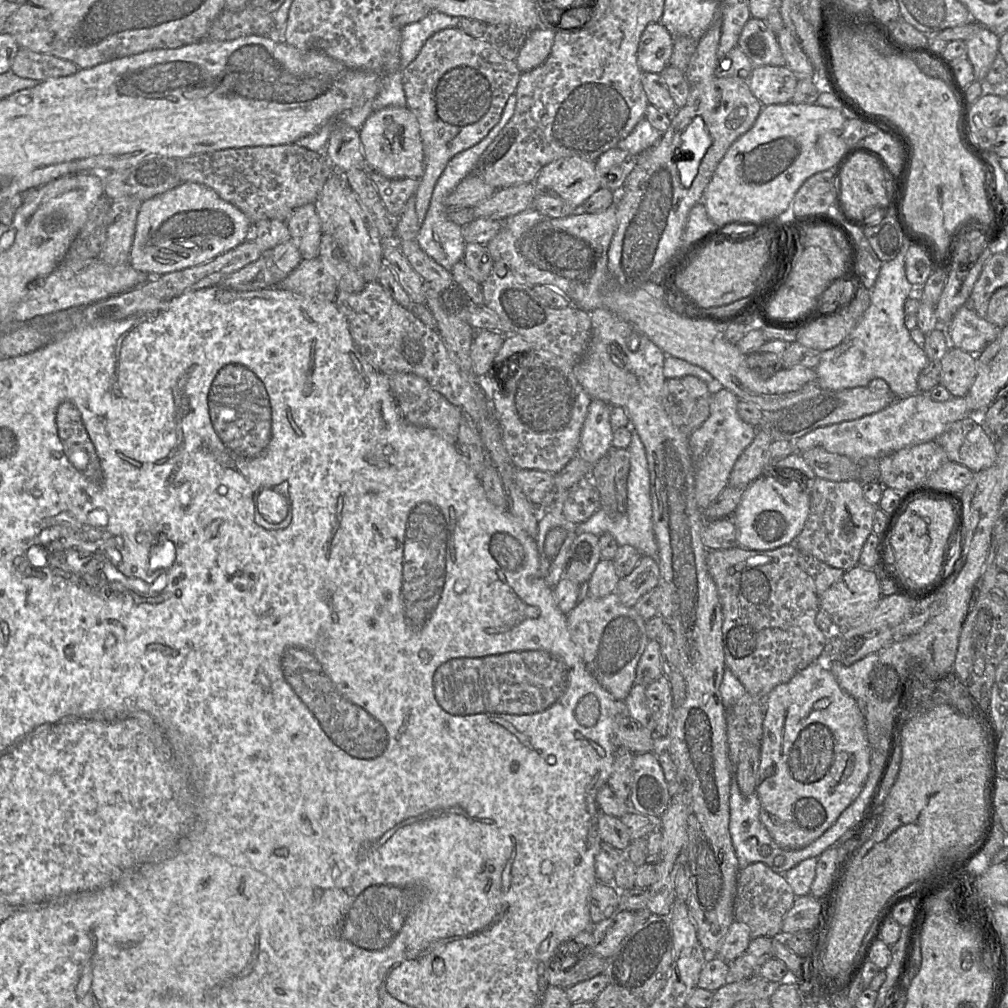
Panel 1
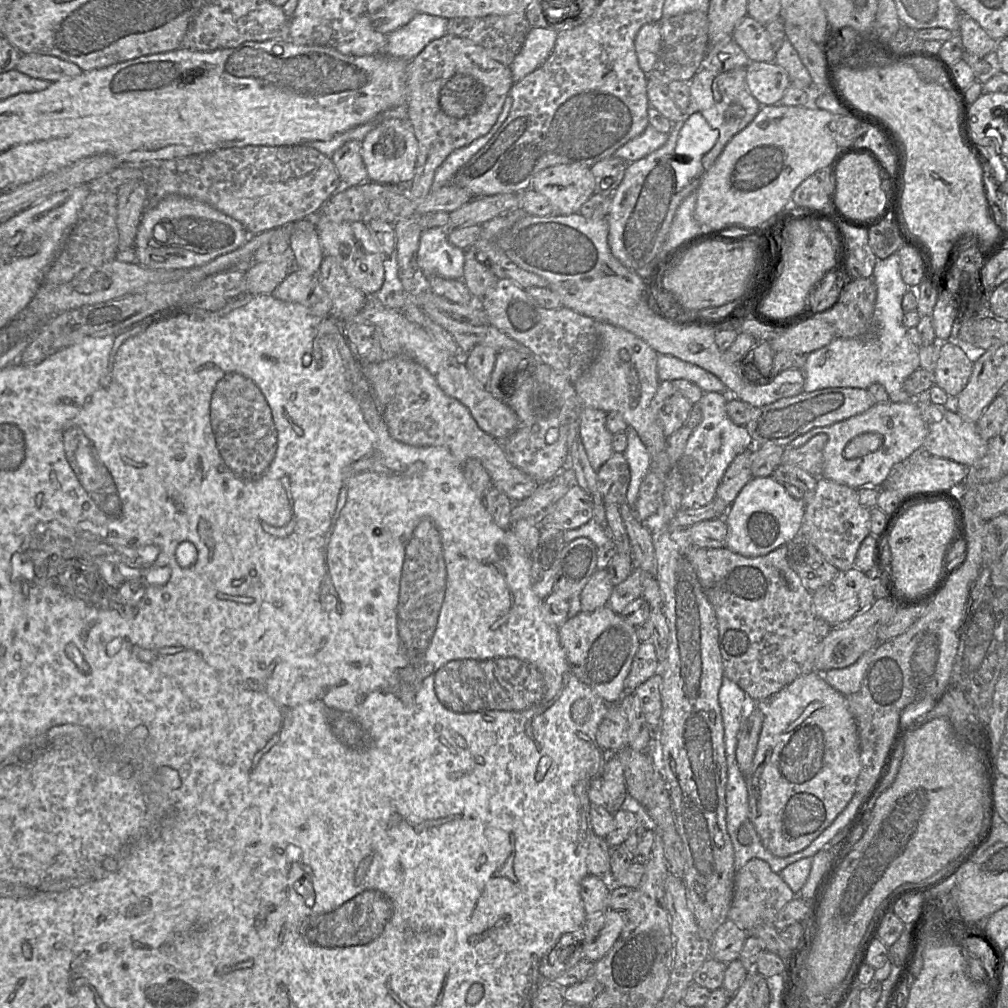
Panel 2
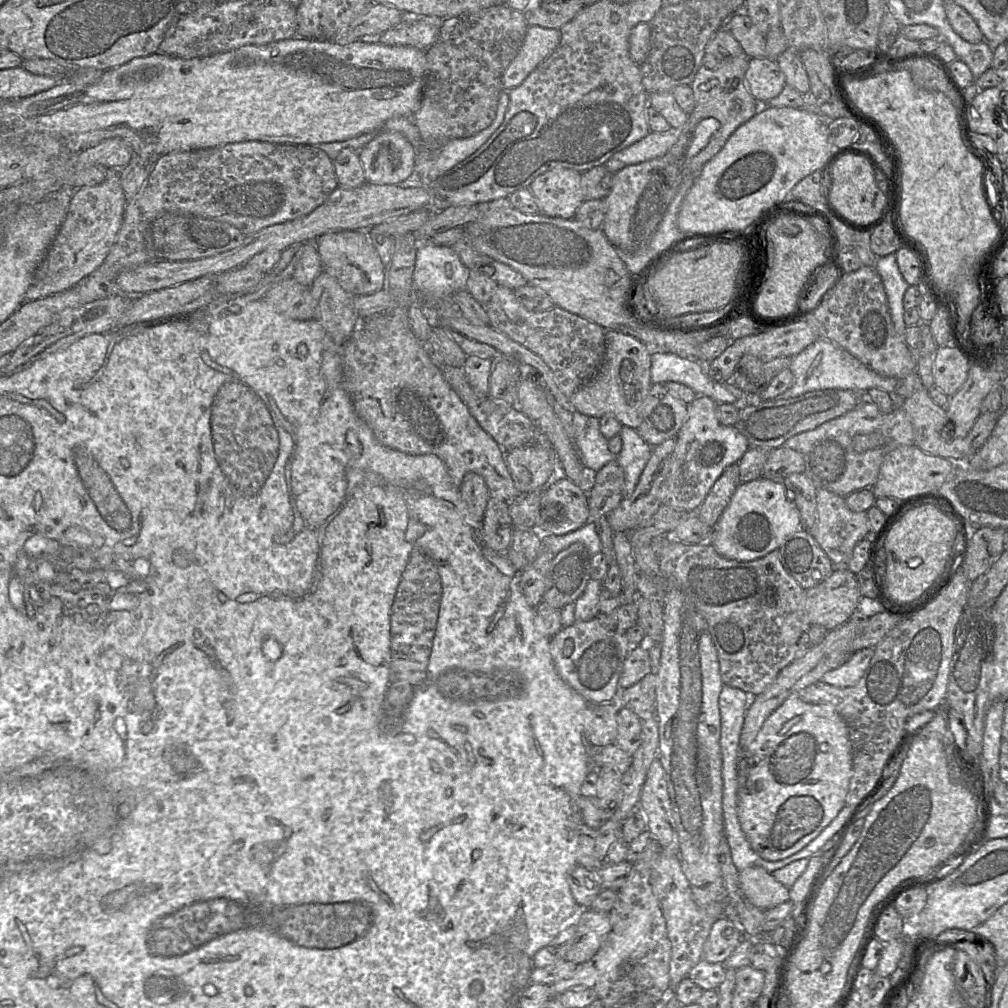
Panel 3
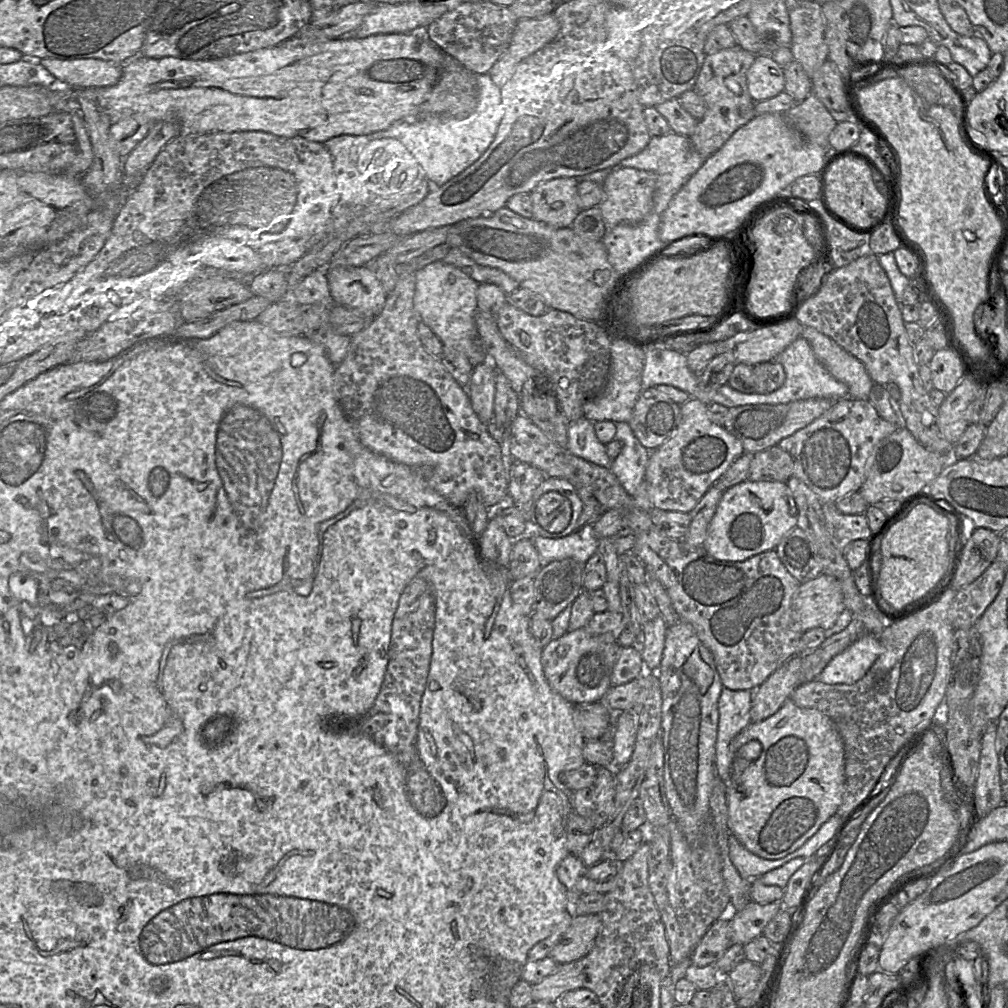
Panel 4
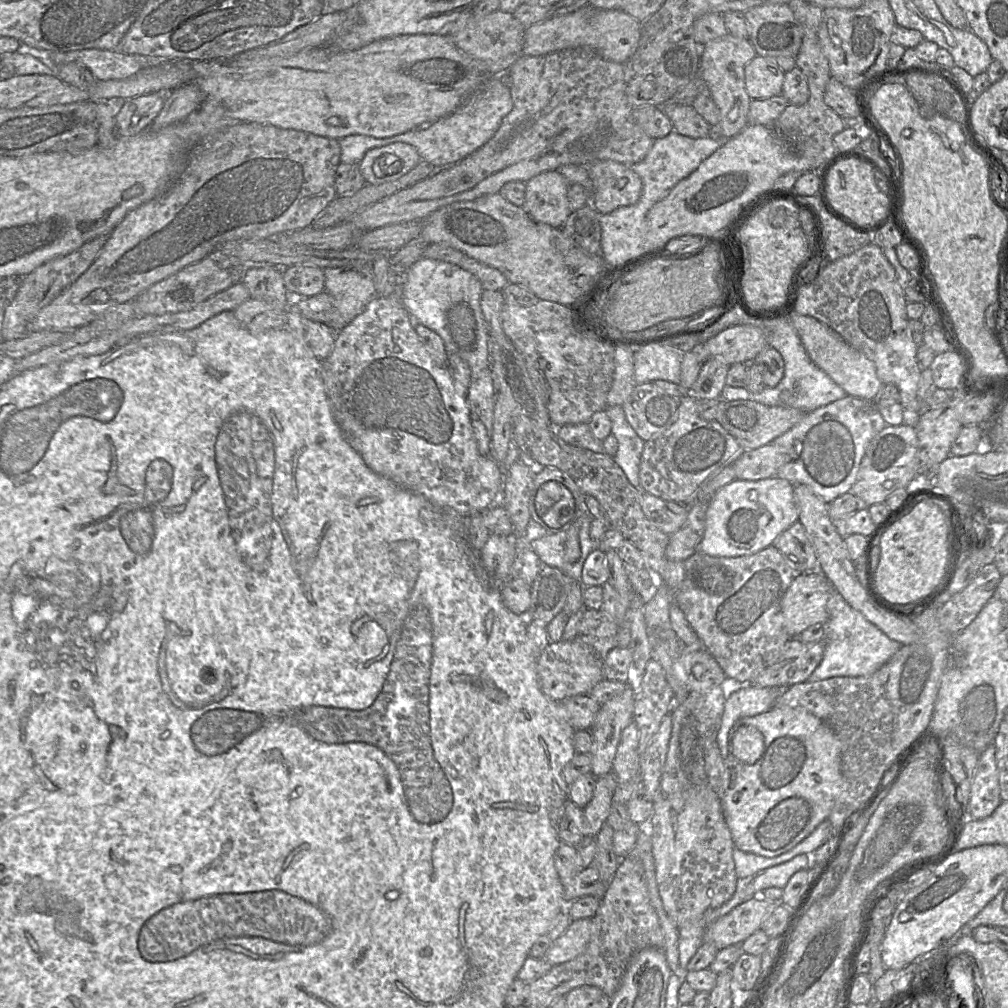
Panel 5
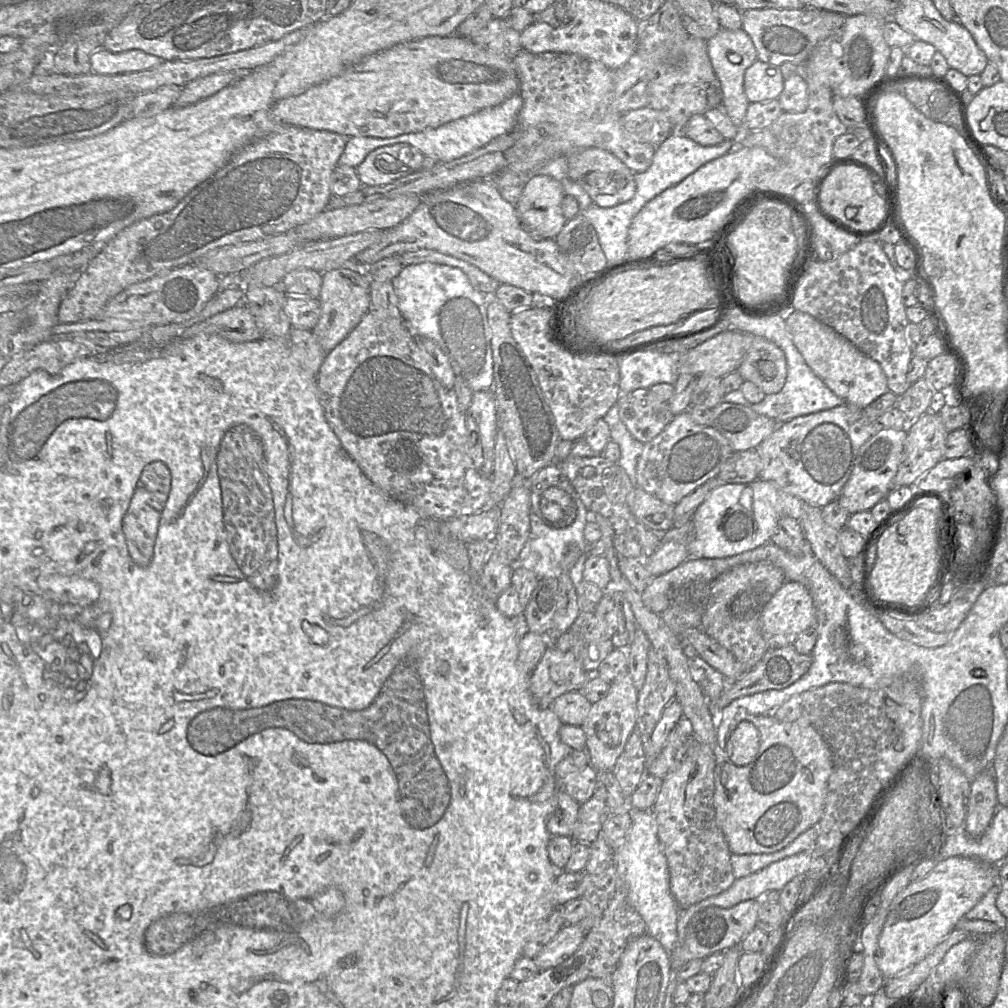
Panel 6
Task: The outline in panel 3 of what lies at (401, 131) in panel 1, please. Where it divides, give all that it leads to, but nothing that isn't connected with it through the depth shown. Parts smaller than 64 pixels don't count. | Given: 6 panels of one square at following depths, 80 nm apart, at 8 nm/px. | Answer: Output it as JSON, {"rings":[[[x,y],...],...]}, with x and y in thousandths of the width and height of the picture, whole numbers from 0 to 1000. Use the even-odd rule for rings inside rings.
{"rings":[[[377,131],[355,152],[362,181],[394,184],[413,172],[414,148],[395,131]]]}

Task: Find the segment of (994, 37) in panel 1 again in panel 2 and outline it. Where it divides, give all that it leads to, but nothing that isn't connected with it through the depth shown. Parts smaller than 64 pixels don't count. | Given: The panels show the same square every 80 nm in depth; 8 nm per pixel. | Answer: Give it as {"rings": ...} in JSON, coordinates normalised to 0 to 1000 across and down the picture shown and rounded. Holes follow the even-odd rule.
{"rings":[[[955,12],[951,13],[951,33],[956,49],[969,57],[988,51],[989,40],[983,38],[969,21]]]}

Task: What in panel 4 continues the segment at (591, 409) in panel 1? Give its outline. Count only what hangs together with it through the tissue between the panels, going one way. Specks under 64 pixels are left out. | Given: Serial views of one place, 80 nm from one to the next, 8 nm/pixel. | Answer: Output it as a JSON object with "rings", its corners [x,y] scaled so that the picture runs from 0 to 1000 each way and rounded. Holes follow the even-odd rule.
{"rings":[[[576,414],[564,419],[563,424],[563,446],[569,451],[589,460],[605,463],[607,456],[601,448],[589,426],[589,419]]]}

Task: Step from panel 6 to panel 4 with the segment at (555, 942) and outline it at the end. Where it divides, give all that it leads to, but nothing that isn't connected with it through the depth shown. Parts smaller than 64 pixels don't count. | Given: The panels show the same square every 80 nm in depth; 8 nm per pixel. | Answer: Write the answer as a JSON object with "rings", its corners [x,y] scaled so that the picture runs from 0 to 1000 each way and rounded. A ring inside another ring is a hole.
{"rings":[[[593,907],[570,908],[567,918],[549,940],[546,949],[554,956],[576,951],[588,940],[595,921],[596,911]]]}

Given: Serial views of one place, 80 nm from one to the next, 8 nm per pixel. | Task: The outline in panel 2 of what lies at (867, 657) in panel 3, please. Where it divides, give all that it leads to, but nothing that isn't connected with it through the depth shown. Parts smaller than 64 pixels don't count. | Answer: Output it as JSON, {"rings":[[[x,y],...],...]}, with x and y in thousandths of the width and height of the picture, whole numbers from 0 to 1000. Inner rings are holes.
{"rings":[[[867,644],[859,646],[847,659],[835,664],[823,664],[816,668],[817,675],[837,690],[852,686],[858,667],[867,650]]]}

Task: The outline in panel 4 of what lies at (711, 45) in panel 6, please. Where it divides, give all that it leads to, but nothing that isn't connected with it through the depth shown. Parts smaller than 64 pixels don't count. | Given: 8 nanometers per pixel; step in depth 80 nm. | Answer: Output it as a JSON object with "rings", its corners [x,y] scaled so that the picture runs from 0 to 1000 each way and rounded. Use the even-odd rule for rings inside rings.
{"rings":[[[732,44],[699,55],[688,89],[698,98],[700,111],[684,135],[688,148],[696,155],[708,153],[731,128],[749,116],[750,101],[742,90],[740,77],[740,71],[749,57],[749,54],[738,50]]]}

